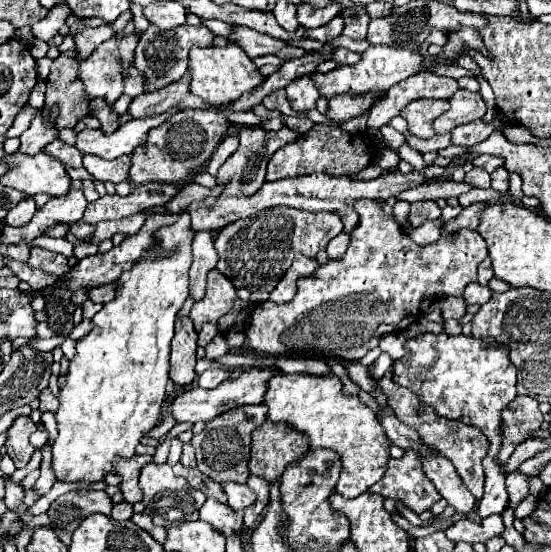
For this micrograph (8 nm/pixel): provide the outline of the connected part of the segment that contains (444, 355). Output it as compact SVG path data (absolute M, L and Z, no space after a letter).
M447 333L417 335L407 341L407 349L409 355L393 363L393 381L415 391L419 399L431 405L441 417L475 425L489 437L491 449L489 457L483 461L487 473L485 495L479 501L477 515L489 517L503 513L507 507L507 489L503 465L495 461L495 455L501 447L501 411L515 399L517 369L513 369L513 363L509 361L509 349L505 349L505 345L489 345L489 341L475 337L453 337Z

